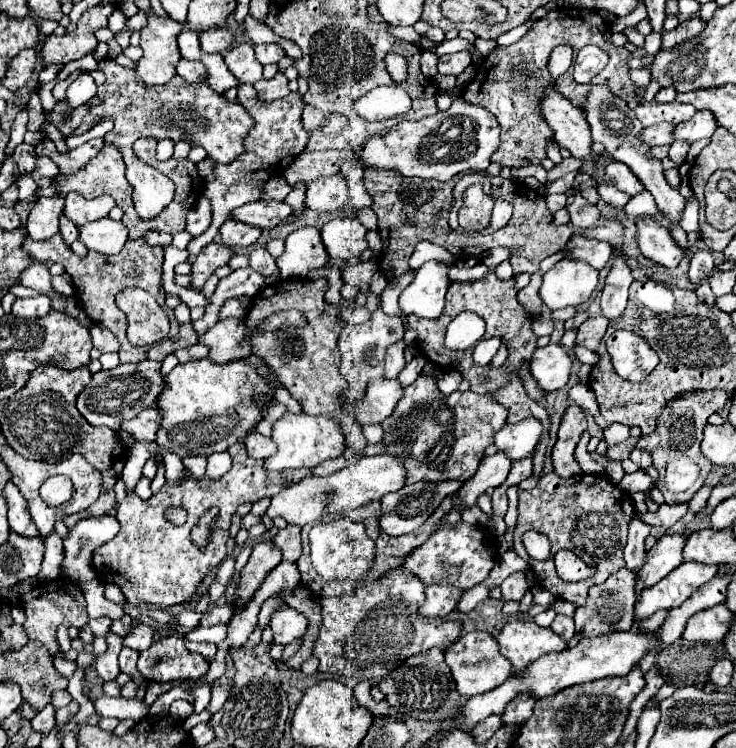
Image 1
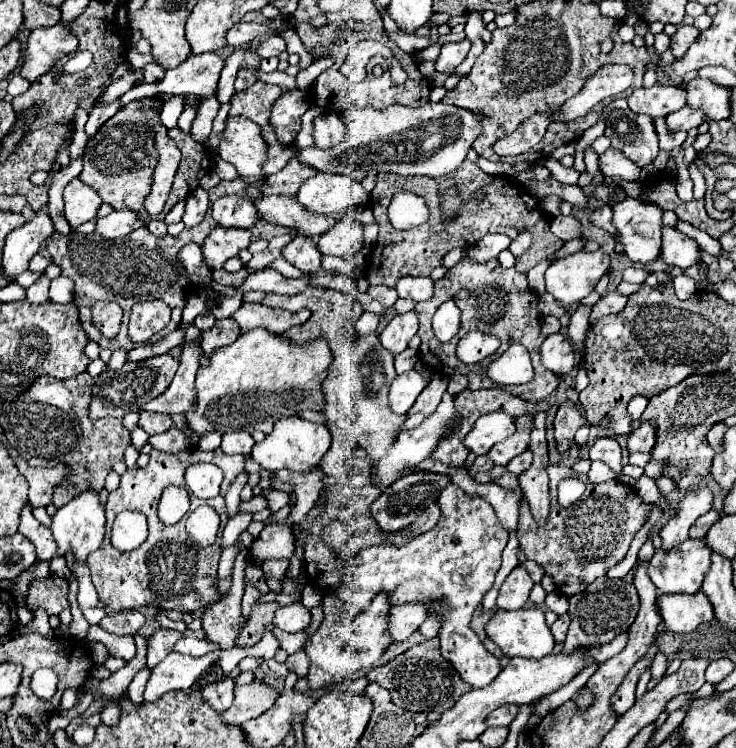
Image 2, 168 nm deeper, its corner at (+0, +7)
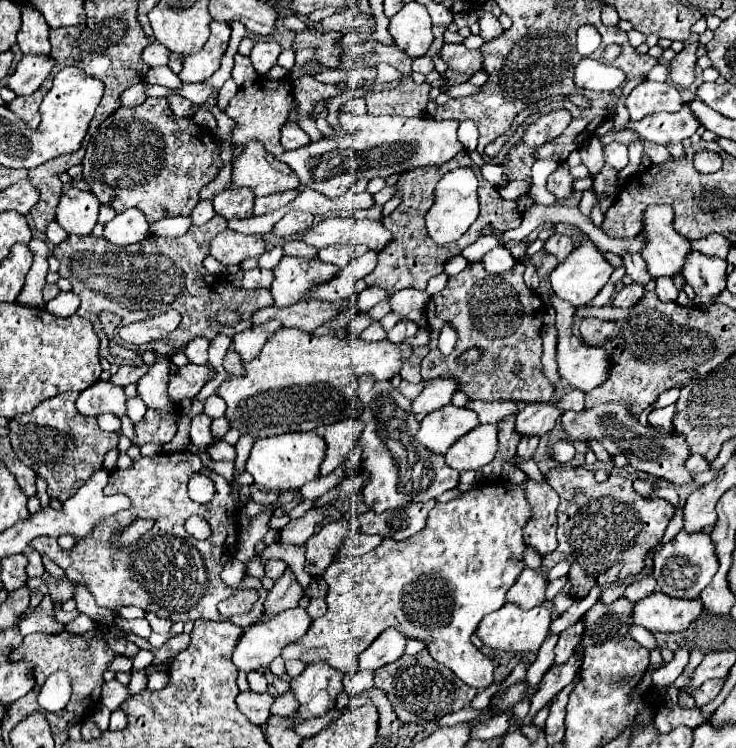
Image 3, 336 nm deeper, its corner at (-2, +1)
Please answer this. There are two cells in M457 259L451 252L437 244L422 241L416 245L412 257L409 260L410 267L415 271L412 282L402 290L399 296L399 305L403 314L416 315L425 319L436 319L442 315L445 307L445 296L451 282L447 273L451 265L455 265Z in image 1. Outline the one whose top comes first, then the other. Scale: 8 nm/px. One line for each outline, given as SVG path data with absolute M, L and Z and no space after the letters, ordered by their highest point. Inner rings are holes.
M422 241L416 245L412 257L409 260L410 267L413 271L421 268L426 262L439 262L444 265L455 265L457 259L452 255L451 252L442 248L437 244L432 244L428 241Z
M426 262L415 271L412 282L402 290L399 305L403 314L425 319L436 319L442 315L445 296L451 282L447 273L451 266L439 262Z

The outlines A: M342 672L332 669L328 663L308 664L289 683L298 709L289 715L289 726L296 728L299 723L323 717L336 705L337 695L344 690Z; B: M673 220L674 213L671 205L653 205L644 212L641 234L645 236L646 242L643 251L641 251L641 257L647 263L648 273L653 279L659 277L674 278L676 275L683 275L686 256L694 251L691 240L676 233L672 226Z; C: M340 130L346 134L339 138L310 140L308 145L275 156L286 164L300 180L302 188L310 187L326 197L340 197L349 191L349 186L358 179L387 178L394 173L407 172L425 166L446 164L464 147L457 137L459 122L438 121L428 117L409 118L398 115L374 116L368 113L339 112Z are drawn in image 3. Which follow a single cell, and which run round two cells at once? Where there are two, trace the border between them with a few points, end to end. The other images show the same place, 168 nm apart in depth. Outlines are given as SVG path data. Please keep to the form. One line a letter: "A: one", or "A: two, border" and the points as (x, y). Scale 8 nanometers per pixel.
A: one
B: one
C: one

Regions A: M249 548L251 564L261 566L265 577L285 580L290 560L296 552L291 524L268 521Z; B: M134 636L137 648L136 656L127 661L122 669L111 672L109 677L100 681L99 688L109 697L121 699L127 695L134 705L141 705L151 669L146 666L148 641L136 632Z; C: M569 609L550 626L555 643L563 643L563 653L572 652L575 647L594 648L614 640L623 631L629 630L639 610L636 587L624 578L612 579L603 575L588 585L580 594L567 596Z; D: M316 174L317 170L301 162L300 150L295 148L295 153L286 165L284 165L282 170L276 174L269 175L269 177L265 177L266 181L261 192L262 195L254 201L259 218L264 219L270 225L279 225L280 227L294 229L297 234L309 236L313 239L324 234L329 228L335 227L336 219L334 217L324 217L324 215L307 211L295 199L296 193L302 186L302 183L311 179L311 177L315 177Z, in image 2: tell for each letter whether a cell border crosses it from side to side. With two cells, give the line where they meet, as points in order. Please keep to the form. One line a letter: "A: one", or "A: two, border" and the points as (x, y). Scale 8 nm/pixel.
A: two, border (288, 560), (286, 558), (270, 559), (265, 560), (260, 565)
B: two, border (147, 666), (144, 666), (131, 679), (127, 686), (126, 694)
C: two, border (567, 613), (570, 622), (564, 642)
D: two, border (262, 195), (289, 194), (294, 196)

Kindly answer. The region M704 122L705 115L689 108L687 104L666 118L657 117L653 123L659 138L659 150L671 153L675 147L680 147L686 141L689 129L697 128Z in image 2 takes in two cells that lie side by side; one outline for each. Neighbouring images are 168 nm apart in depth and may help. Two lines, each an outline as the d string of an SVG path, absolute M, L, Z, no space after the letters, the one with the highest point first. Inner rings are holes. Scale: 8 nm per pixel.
M686 104L679 111L667 115L665 122L666 128L669 128L669 130L688 132L689 129L697 128L701 123L704 123L705 115L701 114L699 110L689 108L689 105Z
M657 117L653 120L653 123L659 138L659 150L662 149L662 151L671 153L675 147L680 147L686 141L687 131L669 130L669 128L666 128L665 118Z

